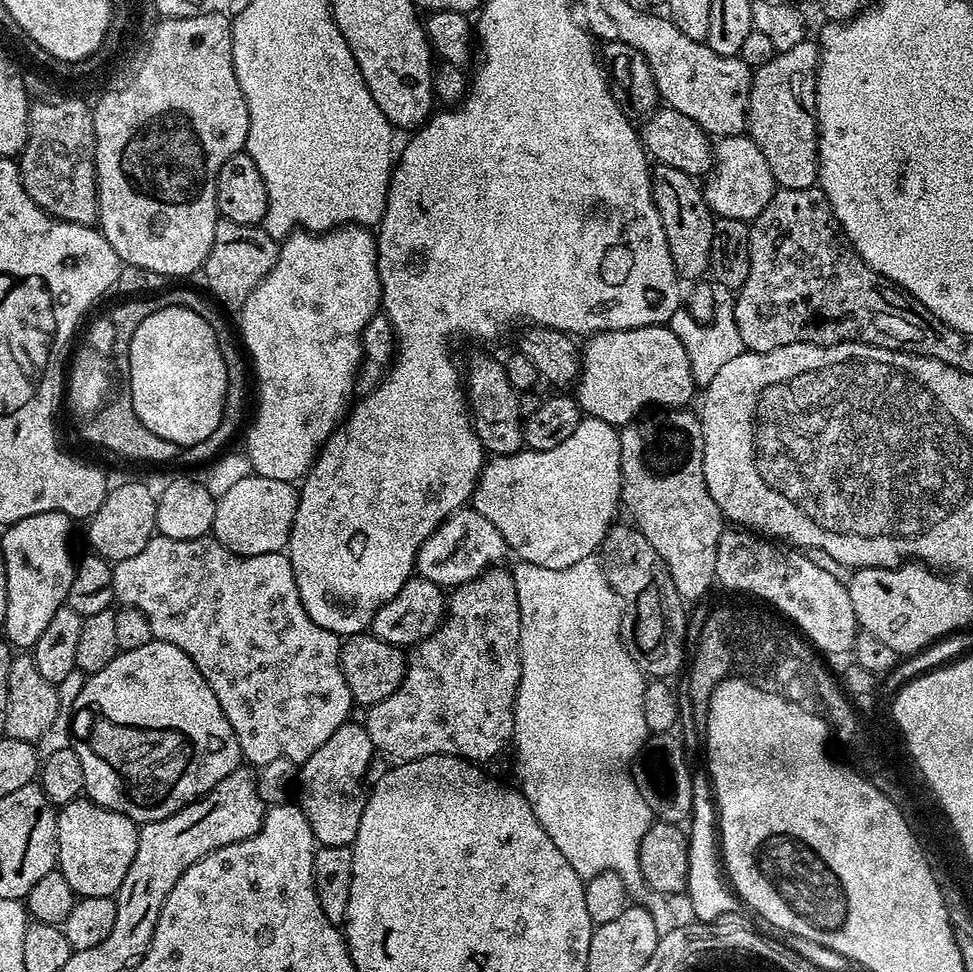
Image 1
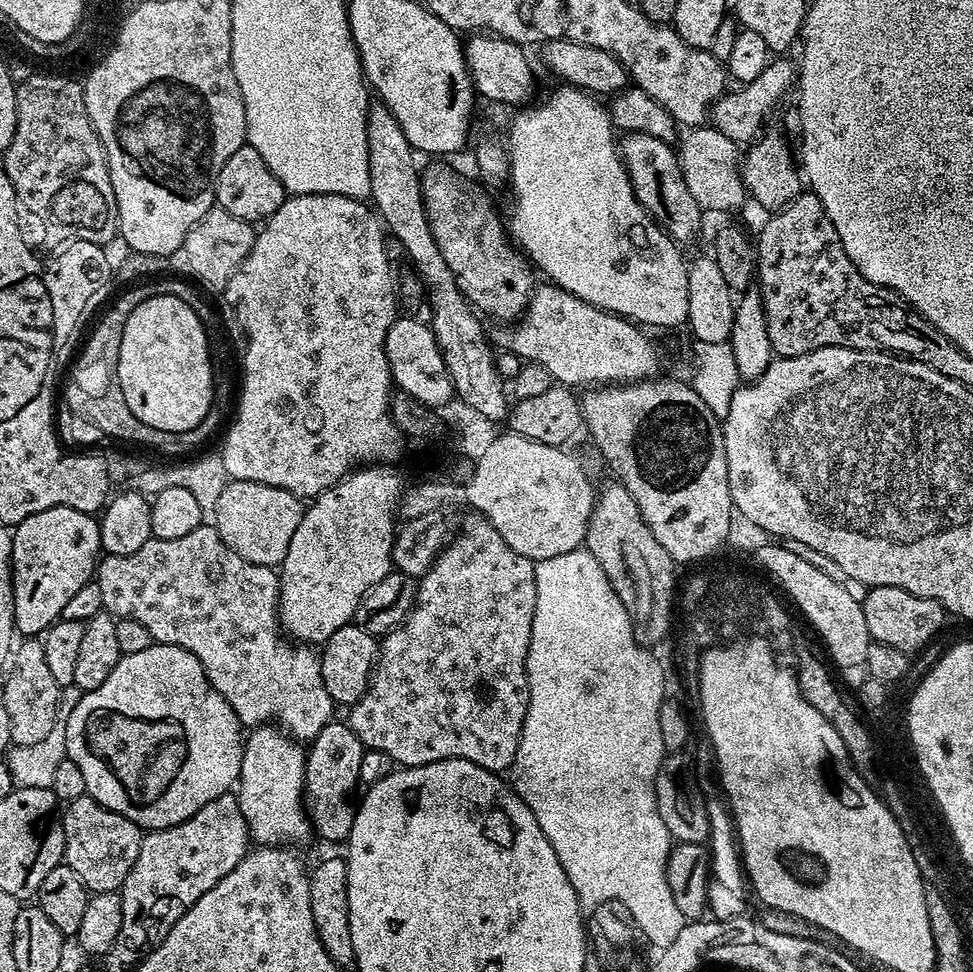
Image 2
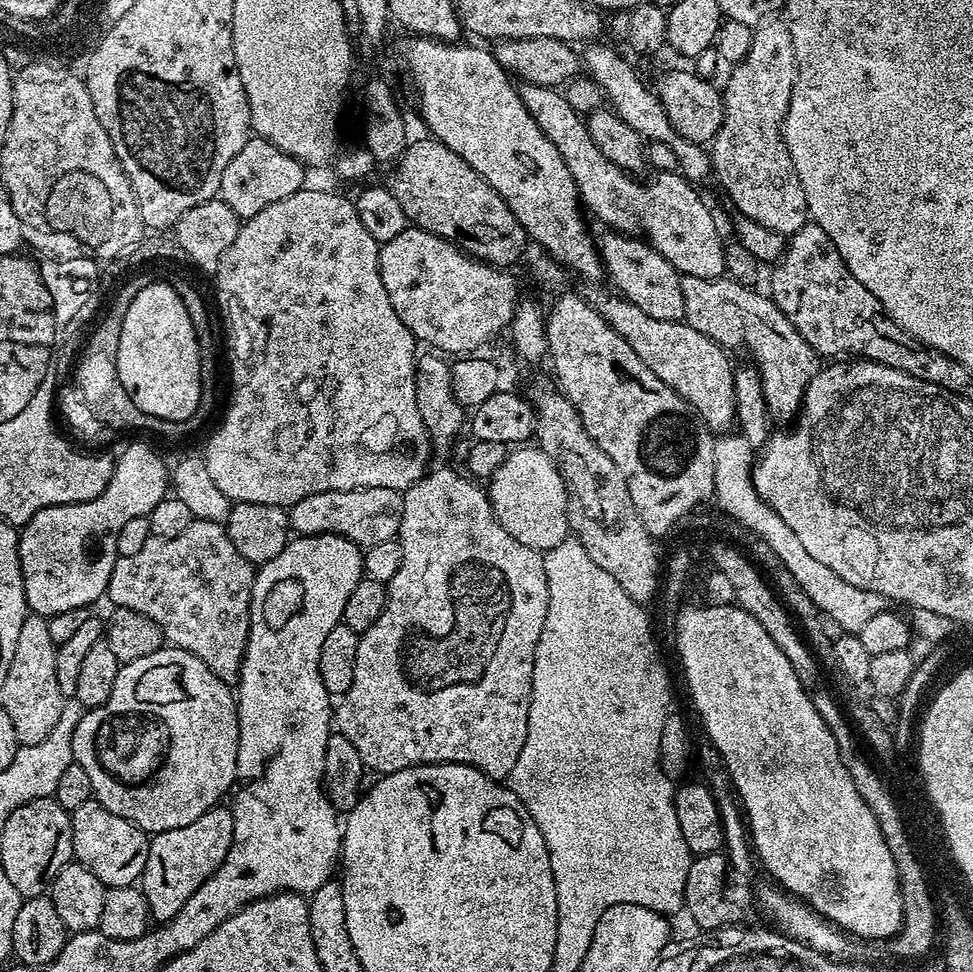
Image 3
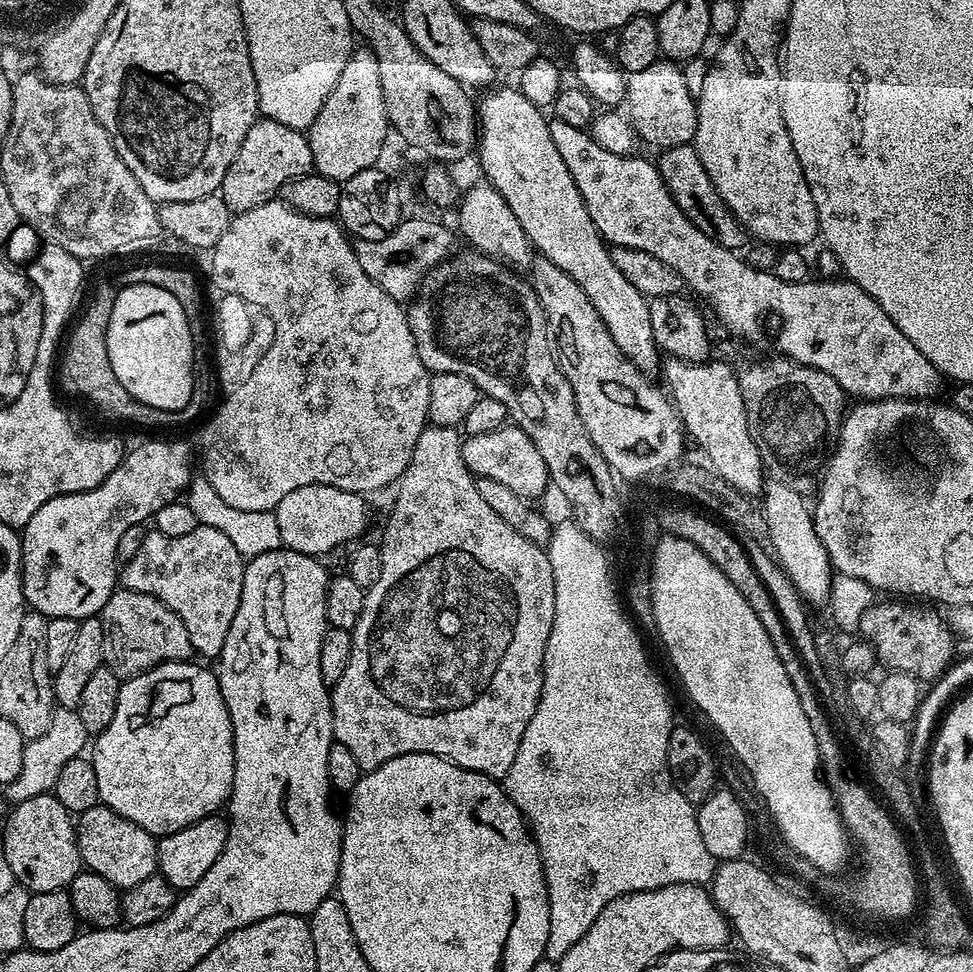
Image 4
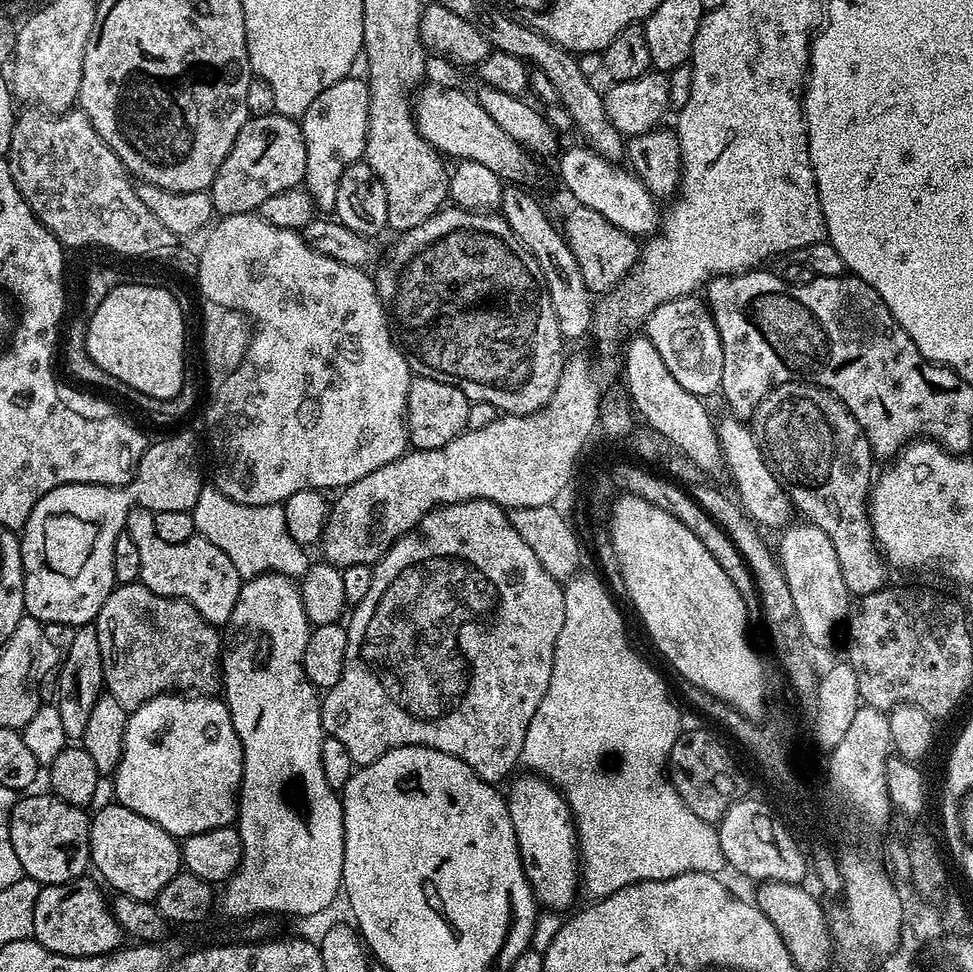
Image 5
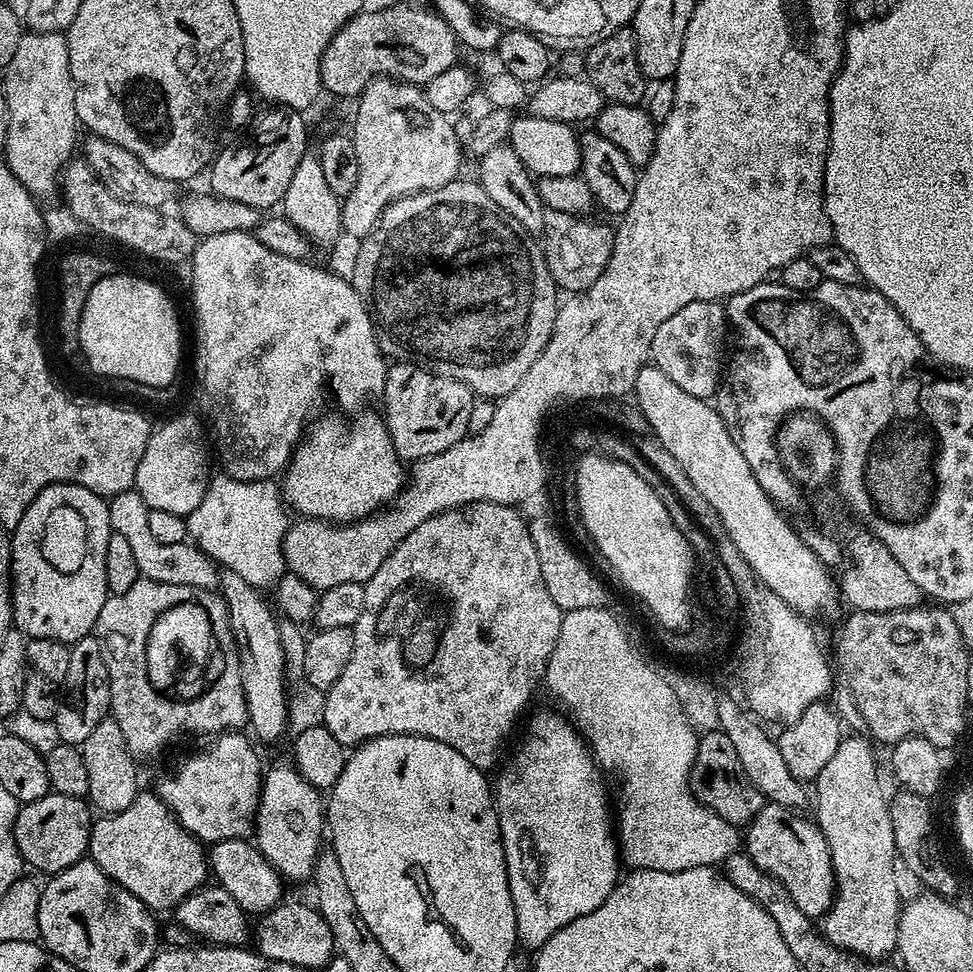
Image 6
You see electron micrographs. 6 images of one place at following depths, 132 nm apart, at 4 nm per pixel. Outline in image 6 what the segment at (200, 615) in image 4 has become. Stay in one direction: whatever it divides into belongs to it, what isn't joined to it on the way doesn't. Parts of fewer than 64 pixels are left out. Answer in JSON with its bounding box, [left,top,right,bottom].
[108,490,221,589]

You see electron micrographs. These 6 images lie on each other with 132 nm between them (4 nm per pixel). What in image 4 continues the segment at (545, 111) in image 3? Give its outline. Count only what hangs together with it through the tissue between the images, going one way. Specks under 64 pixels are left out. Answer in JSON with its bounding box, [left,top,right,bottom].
[550,119,942,400]

